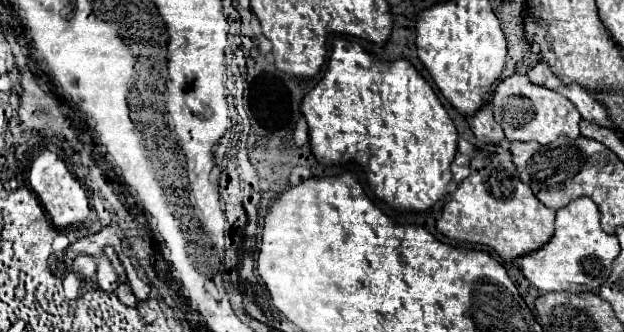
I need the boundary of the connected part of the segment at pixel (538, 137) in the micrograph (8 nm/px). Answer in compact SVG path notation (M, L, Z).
M513 74L513 76L501 80L493 90L491 108L493 108L493 118L501 124L505 138L509 142L535 140L539 144L549 144L563 134L569 138L579 136L581 116L579 116L577 108L561 94L557 94L545 86L537 86L537 84L529 82L527 76Z

